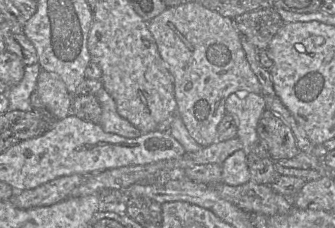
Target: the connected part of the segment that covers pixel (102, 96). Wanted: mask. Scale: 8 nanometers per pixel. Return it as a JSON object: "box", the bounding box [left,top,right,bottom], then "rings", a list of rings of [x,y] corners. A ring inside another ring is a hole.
{"box":[95,88,142,138],"rings":[[[104,88],[100,89],[95,96],[102,109],[99,125],[105,132],[125,138],[138,138],[142,135],[138,128],[118,114],[115,101]]]}

